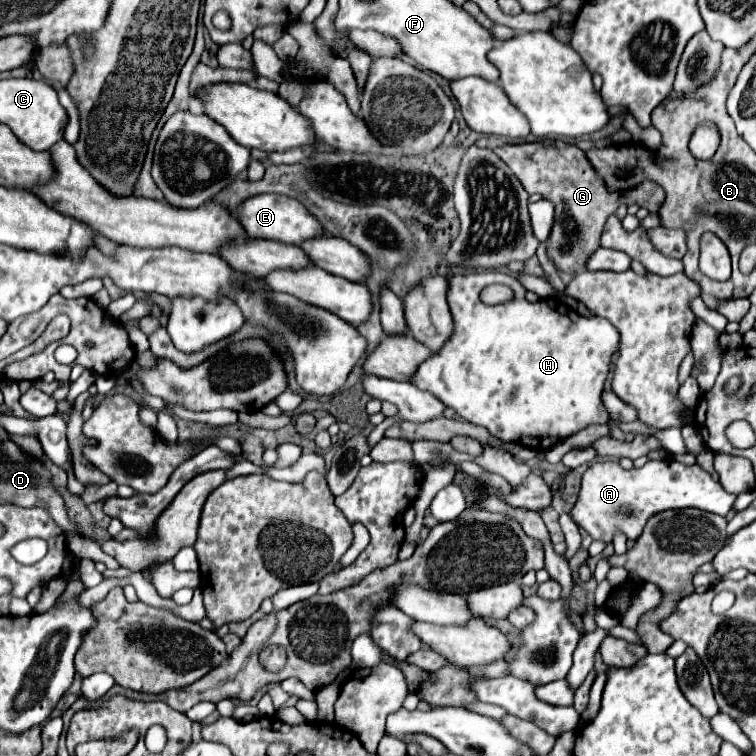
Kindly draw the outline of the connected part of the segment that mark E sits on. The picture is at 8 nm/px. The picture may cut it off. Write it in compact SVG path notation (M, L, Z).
M261 194L261 196L253 196L245 200L241 208L237 208L237 220L243 226L243 230L247 232L247 236L277 240L277 242L295 244L295 246L299 246L307 238L323 234L321 224L317 224L317 220L313 220L313 216L305 212L303 204L299 204L293 198L281 196L281 194Z

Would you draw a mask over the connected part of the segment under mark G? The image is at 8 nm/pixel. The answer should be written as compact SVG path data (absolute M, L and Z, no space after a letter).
M547 138L537 142L523 144L505 144L493 148L493 152L513 170L523 188L533 194L541 194L545 200L555 204L555 224L547 244L547 256L555 262L561 272L577 274L585 270L589 254L599 248L599 238L603 232L605 220L621 206L645 206L649 212L657 212L665 200L665 190L651 180L641 182L637 188L627 192L607 192L603 180L597 176L593 166L587 162L583 150L573 144L567 144L561 138Z

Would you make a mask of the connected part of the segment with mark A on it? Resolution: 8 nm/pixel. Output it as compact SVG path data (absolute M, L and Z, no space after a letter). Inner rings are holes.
M649 460L643 468L621 468L619 462L597 462L583 474L577 504L571 518L591 534L593 540L611 542L613 532L621 530L629 540L637 540L649 516L669 508L699 508L727 516L737 496L725 492L701 466L685 466L677 460Z

